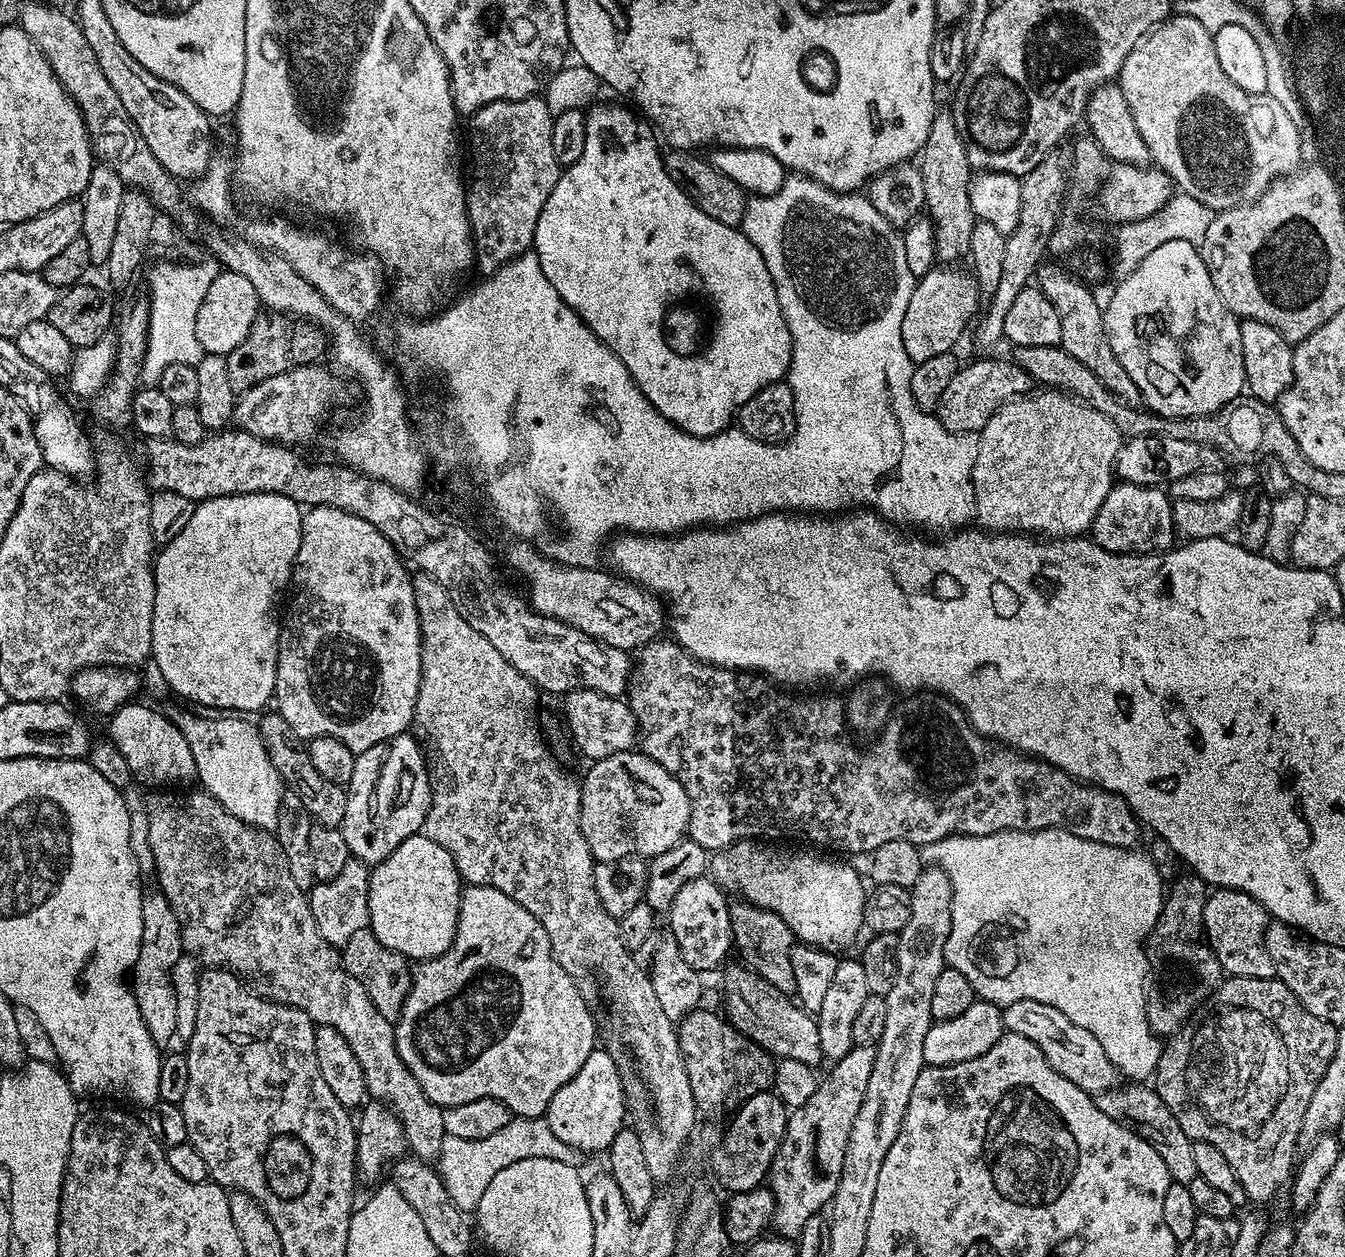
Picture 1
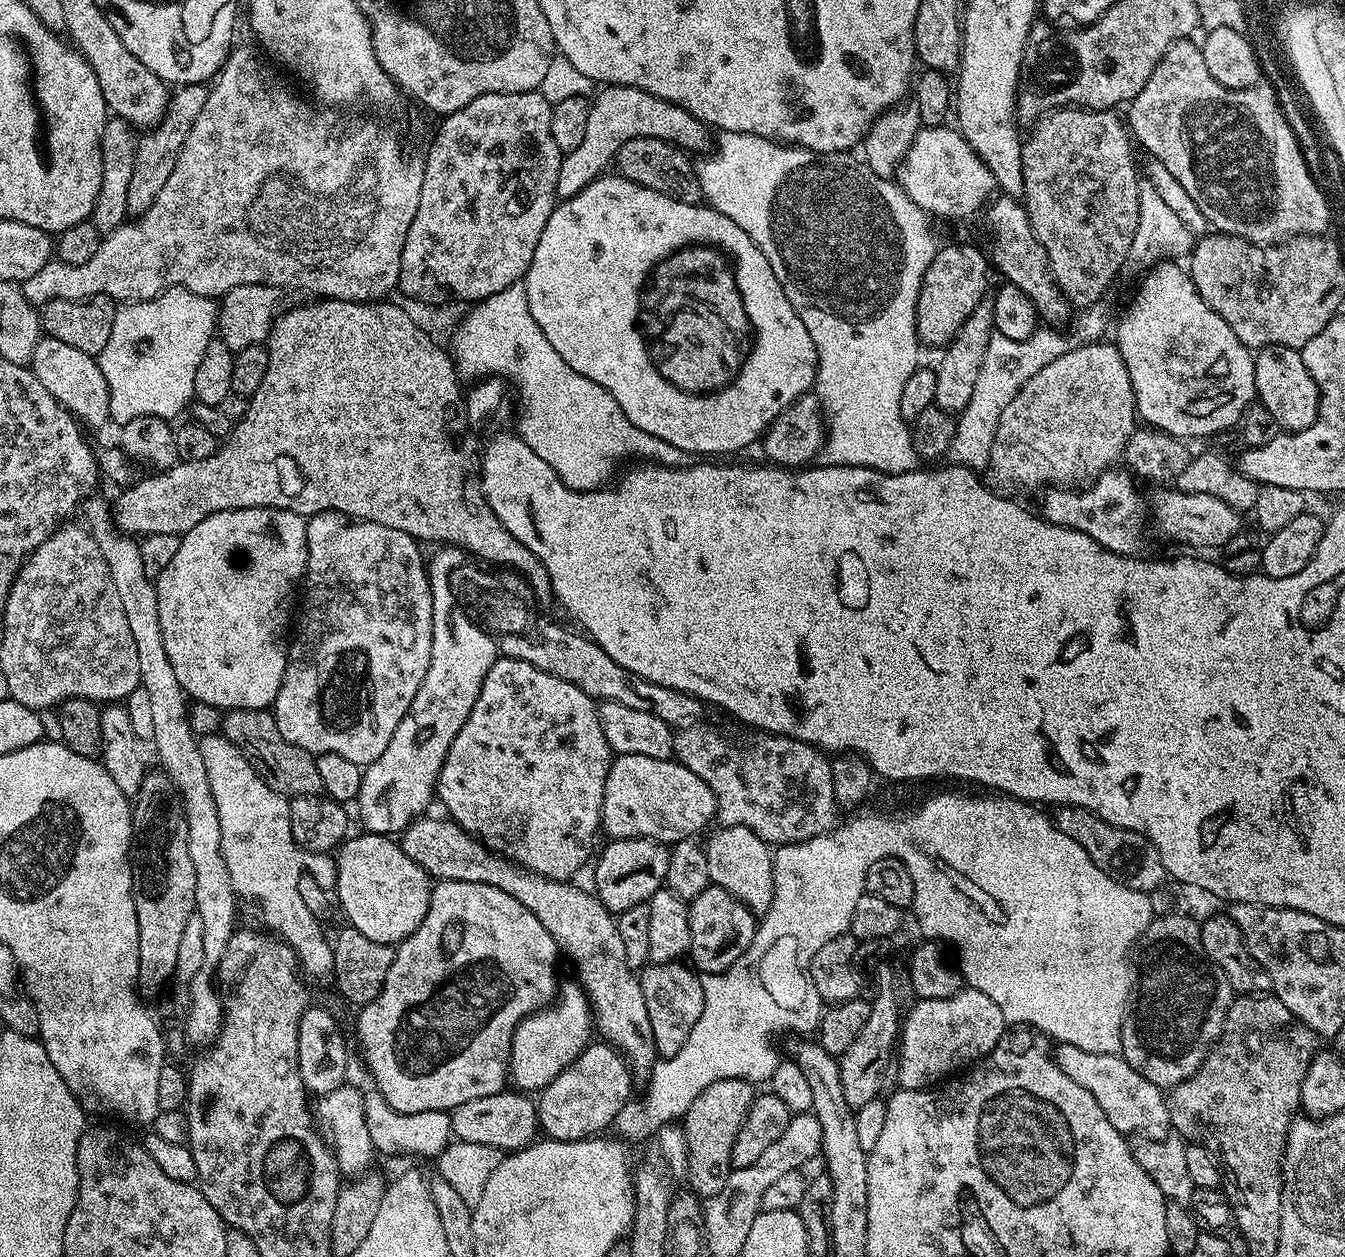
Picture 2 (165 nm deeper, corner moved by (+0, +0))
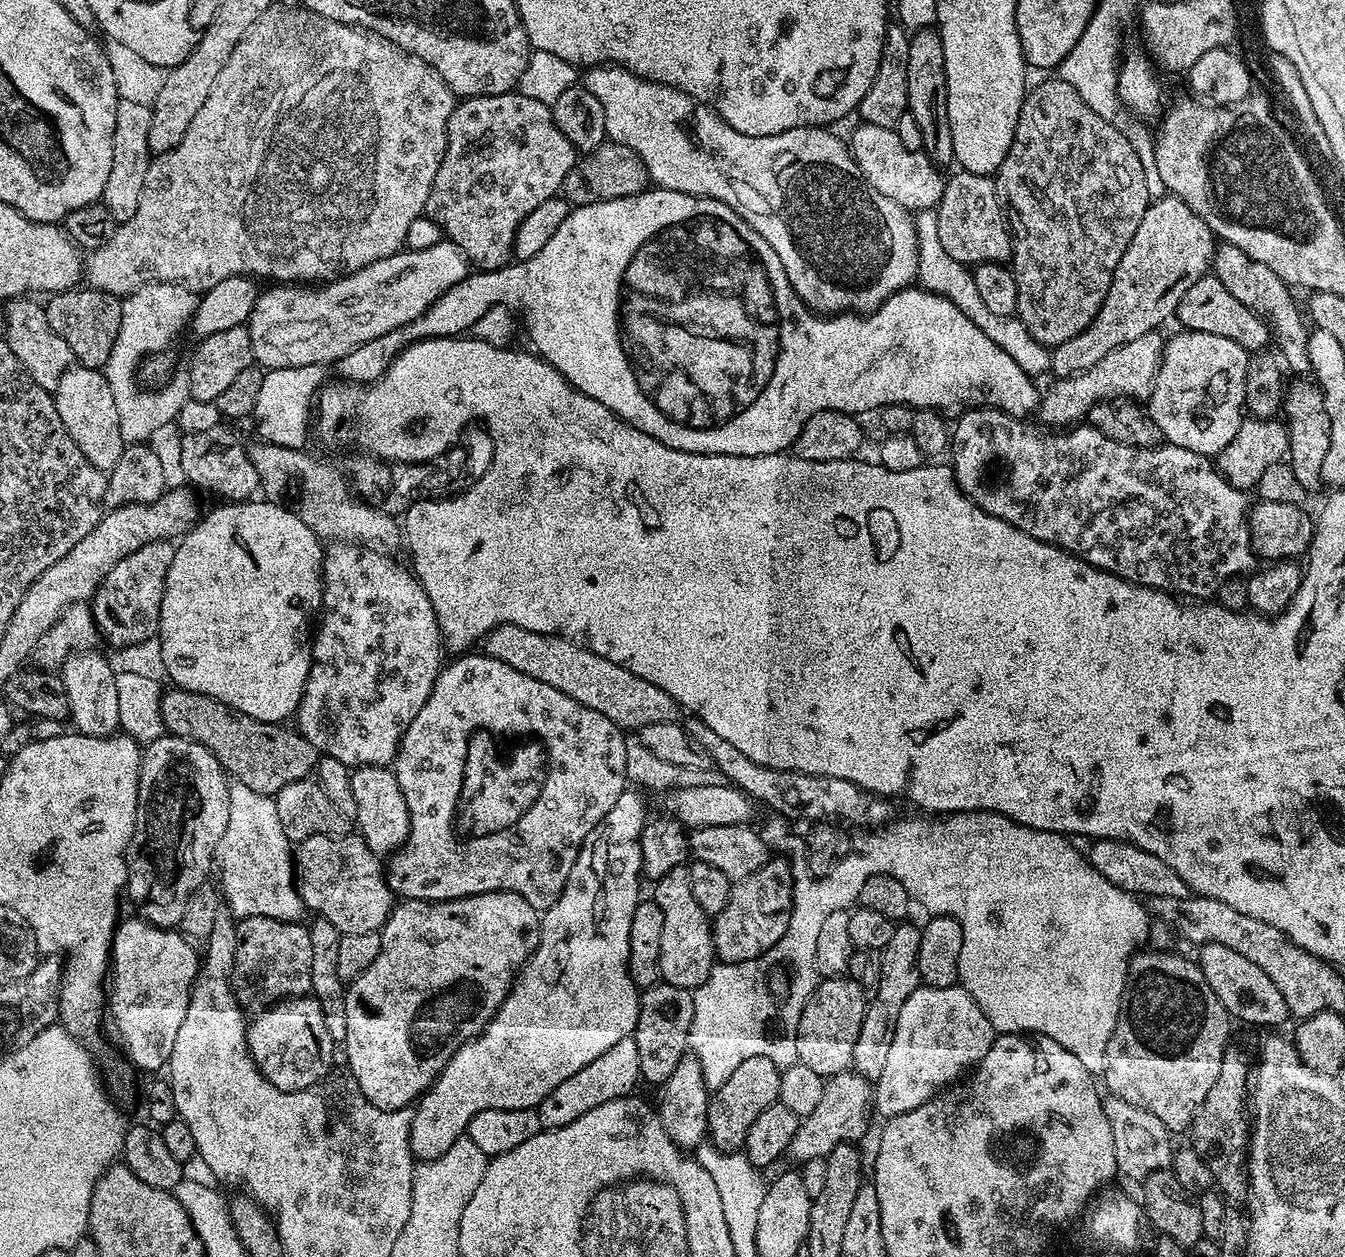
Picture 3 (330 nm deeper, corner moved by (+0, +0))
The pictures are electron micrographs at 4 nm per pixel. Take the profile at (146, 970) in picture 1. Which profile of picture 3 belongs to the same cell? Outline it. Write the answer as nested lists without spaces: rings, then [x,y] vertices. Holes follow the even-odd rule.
[[[165,734],[156,737],[154,742],[150,742],[143,749],[140,757],[140,773],[138,774],[138,806],[136,807],[134,834],[128,843],[128,851],[124,853],[124,864],[128,868],[126,896],[127,899],[129,896],[140,907],[140,912],[138,912],[139,919],[146,920],[149,924],[153,924],[159,928],[169,930],[175,929],[182,922],[182,916],[186,911],[186,904],[189,902],[190,896],[206,884],[208,871],[210,873],[213,871],[216,847],[226,830],[226,822],[228,821],[229,783],[229,777],[226,775],[223,766],[218,762],[218,758],[214,758],[214,754],[210,750],[206,750],[206,746],[202,746],[193,740]]]

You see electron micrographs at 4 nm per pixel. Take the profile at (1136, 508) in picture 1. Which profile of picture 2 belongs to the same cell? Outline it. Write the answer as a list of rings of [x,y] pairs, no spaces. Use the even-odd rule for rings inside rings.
[[[1160,486],[1150,496],[1150,520],[1168,540],[1177,540],[1180,544],[1189,544],[1189,549],[1217,548],[1223,549],[1235,535],[1242,532],[1241,513],[1230,507],[1222,498],[1214,498],[1214,494],[1186,494],[1179,492],[1174,486]]]

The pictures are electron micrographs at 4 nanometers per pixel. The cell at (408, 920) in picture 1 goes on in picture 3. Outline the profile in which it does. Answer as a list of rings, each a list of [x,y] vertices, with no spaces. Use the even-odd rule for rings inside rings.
[[[359,834],[315,836],[294,848],[294,875],[300,901],[309,913],[330,922],[342,934],[380,932],[394,907],[381,857],[370,851]]]

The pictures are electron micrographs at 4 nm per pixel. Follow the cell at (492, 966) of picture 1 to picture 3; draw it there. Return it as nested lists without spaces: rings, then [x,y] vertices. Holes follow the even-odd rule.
[[[487,892],[477,896],[467,896],[457,900],[406,900],[401,899],[393,907],[388,921],[384,923],[380,932],[380,949],[378,958],[362,970],[362,974],[347,985],[344,993],[346,1002],[346,1038],[342,1045],[342,1051],[348,1055],[347,1071],[352,1073],[362,1094],[371,1104],[378,1106],[382,1111],[398,1110],[415,1105],[420,1097],[431,1088],[432,1084],[440,1076],[440,1072],[448,1065],[448,1060],[456,1053],[460,1045],[473,1040],[475,1036],[480,1035],[484,1028],[494,1018],[494,1014],[502,1006],[509,988],[514,983],[514,977],[517,971],[523,968],[532,951],[538,946],[540,937],[540,917],[541,913],[537,912],[526,898],[522,898],[513,892]]]

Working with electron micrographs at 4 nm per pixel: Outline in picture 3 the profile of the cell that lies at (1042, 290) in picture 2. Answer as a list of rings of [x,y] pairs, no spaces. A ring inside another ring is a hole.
[[[956,170],[944,181],[944,193],[935,207],[938,220],[939,241],[943,249],[965,266],[978,264],[1004,264],[1012,258],[1010,225],[996,182],[992,176],[983,176]]]

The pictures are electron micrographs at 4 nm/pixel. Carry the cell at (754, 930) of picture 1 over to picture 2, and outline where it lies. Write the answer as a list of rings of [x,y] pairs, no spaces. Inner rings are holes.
[[[720,826],[704,848],[710,866],[710,878],[717,888],[734,894],[751,912],[763,914],[770,910],[774,898],[772,873],[773,849],[754,830],[742,826]]]

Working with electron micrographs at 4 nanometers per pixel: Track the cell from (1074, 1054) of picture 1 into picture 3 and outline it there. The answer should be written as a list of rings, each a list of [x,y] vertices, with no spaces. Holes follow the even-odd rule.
[[[1111,1094],[1103,1097],[1106,1118],[1110,1122],[1110,1130],[1114,1134],[1114,1158],[1116,1170],[1121,1177],[1129,1176],[1136,1182],[1143,1182],[1150,1174],[1163,1168],[1171,1169],[1174,1155],[1173,1133],[1150,1110],[1142,1110],[1138,1106],[1130,1106],[1122,1098]]]

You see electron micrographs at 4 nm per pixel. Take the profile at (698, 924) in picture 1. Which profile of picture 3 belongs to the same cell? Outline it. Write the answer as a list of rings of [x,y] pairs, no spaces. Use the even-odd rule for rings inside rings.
[[[784,858],[769,859],[754,874],[735,881],[726,906],[712,920],[712,941],[725,964],[756,960],[786,934],[792,913],[792,869]]]

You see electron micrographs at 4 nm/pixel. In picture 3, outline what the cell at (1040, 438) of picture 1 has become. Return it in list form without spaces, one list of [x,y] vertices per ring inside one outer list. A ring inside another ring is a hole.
[[[1159,331],[1142,334],[1142,338],[1134,338],[1134,342],[1118,346],[1118,350],[1110,350],[1110,354],[1106,354],[1102,362],[1094,362],[1090,370],[1079,372],[1076,376],[1053,379],[1053,384],[1040,397],[1039,423],[1044,426],[1076,426],[1087,417],[1095,404],[1116,402],[1121,398],[1151,396],[1152,387],[1156,385],[1160,360],[1164,357],[1166,340],[1160,335]]]

